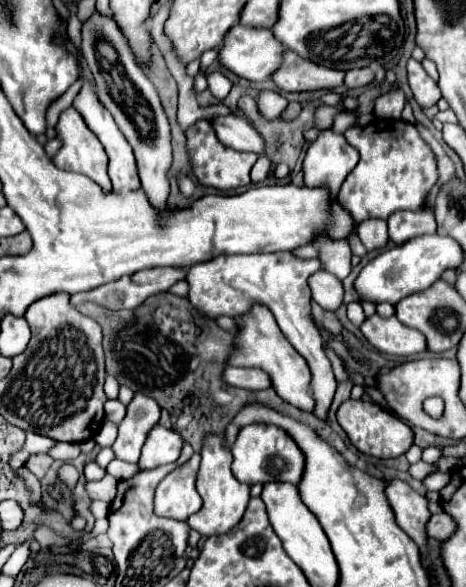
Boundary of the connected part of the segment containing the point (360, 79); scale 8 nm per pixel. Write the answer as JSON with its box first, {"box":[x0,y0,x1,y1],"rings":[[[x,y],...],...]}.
{"box":[344,67,374,89],"rings":[[[364,67],[364,69],[352,69],[352,71],[346,71],[344,85],[348,89],[358,89],[358,87],[366,87],[372,79],[374,79],[374,73],[368,67]]]}

